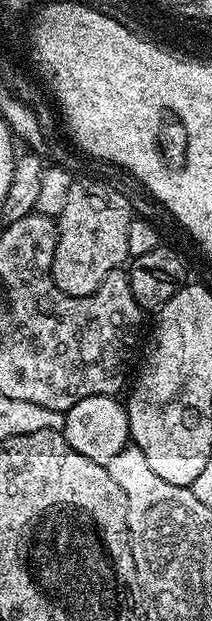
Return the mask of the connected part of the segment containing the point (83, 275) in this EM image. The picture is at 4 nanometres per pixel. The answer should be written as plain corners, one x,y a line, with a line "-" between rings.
73,179
70,195
66,197
66,206
62,206
58,217
58,231
56,233
56,249
52,263
52,277
62,290
62,294
71,296
93,296
102,286
104,279
121,267
123,260
129,259
128,239
130,222
134,219
134,212
128,205
128,200
116,188
103,184
100,180

